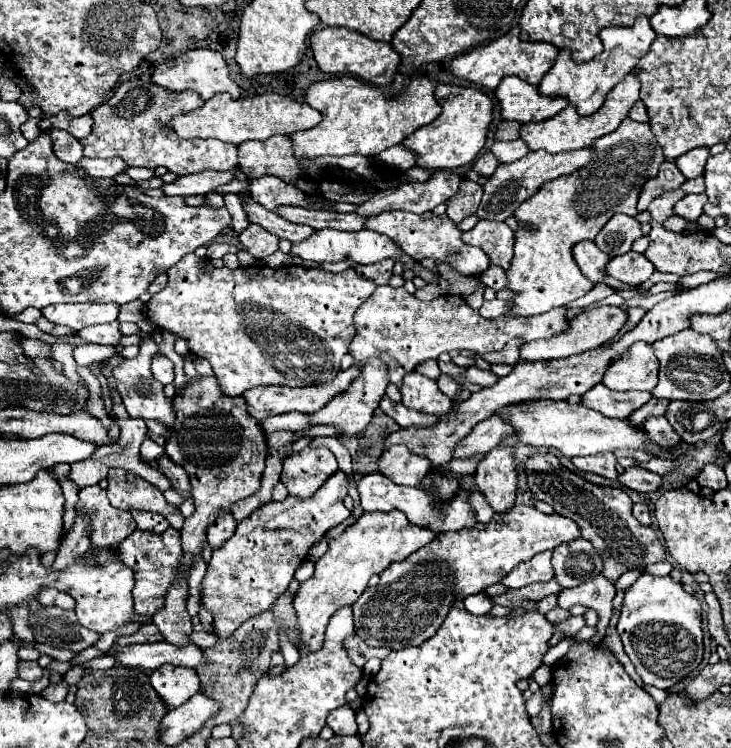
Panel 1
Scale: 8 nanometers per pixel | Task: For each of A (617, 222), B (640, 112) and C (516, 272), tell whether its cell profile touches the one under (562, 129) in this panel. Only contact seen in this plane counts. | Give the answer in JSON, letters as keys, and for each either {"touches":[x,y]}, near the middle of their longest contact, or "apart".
{"A":"apart","B":{"touches":[632,107]},"C":{"touches":[609,132]}}

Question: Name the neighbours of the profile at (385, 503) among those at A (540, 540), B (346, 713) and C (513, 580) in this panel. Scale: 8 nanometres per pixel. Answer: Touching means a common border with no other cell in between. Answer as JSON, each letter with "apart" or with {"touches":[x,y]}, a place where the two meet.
{"A":{"touches":[458,529]},"B":"apart","C":"apart"}

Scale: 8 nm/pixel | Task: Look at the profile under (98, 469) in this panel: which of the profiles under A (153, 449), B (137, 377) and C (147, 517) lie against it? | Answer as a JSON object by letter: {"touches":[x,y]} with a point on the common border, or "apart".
{"A":{"touches":[139,452]},"B":{"touches":[137,417]},"C":"apart"}

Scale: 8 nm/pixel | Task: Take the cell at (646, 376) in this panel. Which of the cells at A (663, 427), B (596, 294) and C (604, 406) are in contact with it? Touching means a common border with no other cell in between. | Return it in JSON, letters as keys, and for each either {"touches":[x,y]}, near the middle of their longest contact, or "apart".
{"A":"apart","B":"apart","C":{"touches":[626,390]}}

